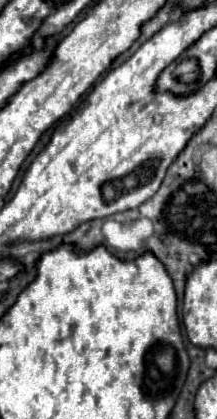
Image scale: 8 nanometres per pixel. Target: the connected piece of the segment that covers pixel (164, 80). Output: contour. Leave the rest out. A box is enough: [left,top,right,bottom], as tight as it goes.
[157,65,177,91]

